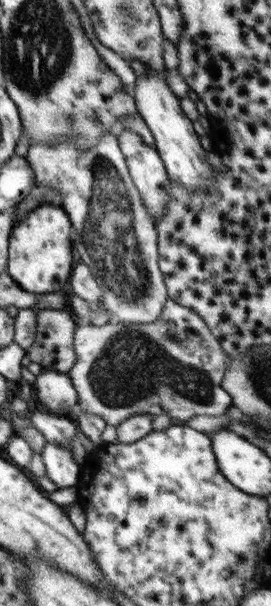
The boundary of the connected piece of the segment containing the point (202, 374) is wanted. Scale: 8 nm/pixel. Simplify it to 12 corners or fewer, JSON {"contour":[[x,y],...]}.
{"contour":[[170,298],[152,323],[81,323],[75,410],[222,415],[228,356]]}

